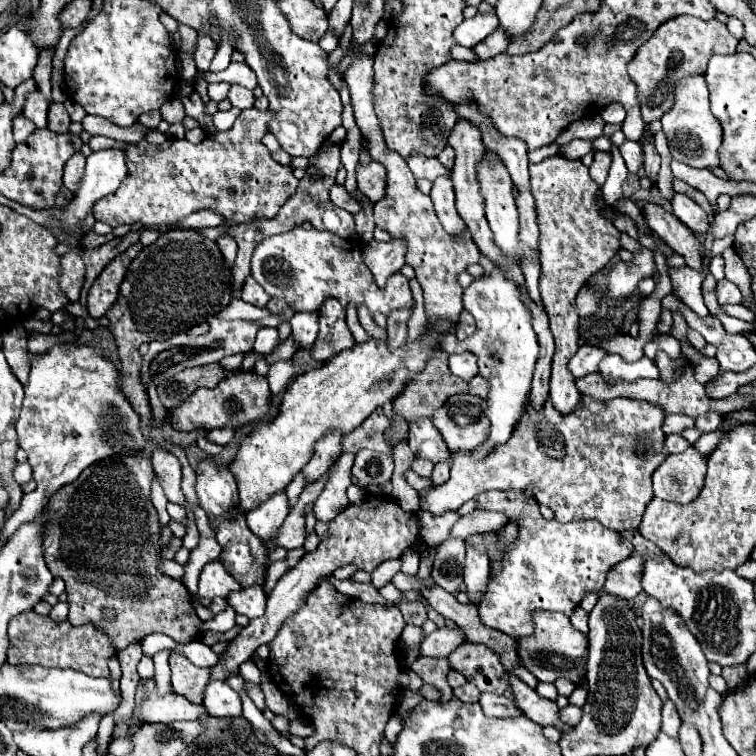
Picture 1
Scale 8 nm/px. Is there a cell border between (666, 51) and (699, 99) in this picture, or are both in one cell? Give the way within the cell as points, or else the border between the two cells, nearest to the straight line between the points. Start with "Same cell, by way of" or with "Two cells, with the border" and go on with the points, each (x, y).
Two cells, with the border (661, 120), (663, 115), (668, 113), (673, 108), (673, 105), (675, 105), (677, 83), (692, 76), (704, 76)

